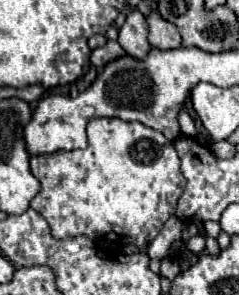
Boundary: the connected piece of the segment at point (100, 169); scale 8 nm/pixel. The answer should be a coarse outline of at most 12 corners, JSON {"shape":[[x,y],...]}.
{"shape":[[92,118],[36,154],[56,238],[158,236],[186,186],[164,134]]}

